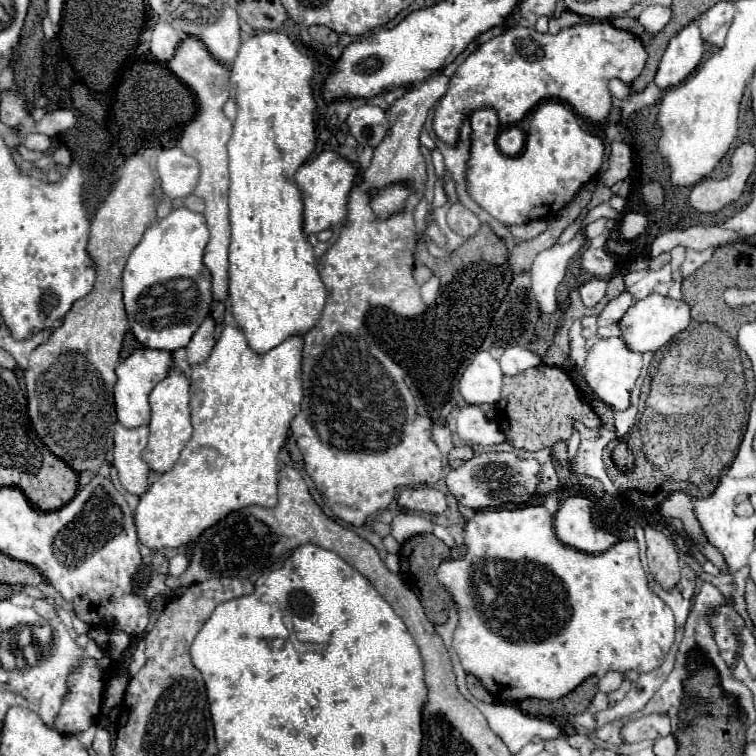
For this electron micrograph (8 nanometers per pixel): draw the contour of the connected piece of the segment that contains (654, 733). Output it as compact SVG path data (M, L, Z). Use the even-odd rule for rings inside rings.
M663 715L631 717L627 725L621 727L621 737L625 743L637 743L643 739L657 739L671 733L671 725Z

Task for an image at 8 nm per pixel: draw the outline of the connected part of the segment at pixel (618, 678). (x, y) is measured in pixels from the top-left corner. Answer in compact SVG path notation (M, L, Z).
M611 671L611 673L607 673L605 677L599 679L599 691L611 693L611 691L615 691L621 685L621 681L623 681L623 675L617 673L617 671Z

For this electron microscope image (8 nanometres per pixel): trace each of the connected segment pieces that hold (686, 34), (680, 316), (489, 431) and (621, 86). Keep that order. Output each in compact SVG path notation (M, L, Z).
M691 21L669 41L655 75L655 83L661 89L679 85L679 81L685 81L687 75L695 71L701 57L703 57L703 39L699 23Z
M653 293L653 295L645 297L645 299L639 299L621 317L621 321L619 321L621 339L635 353L657 351L659 347L663 347L665 343L669 343L671 337L675 337L679 331L687 329L689 319L691 319L689 317L689 305L683 299L681 301L675 301L675 299L669 299L669 297L663 297L663 295Z
M467 405L457 413L457 435L471 445L497 445L505 441L501 427L487 419L477 405Z
M611 79L611 81L609 81L609 91L611 91L613 97L625 99L625 97L629 95L629 85L623 83L623 81L619 81L619 79Z

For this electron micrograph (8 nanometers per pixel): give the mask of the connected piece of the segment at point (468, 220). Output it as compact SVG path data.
M455 203L455 205L449 207L447 223L455 233L459 233L463 237L473 237L481 227L477 215L471 213L469 209L465 209L461 203Z

